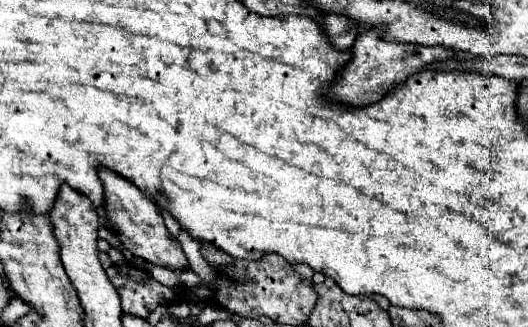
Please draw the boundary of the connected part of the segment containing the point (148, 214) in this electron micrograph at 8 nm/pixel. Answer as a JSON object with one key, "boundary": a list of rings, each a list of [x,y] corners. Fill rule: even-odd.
{"boundary":[[[100,167],[98,171],[98,177],[104,185],[104,205],[102,205],[102,211],[108,219],[108,223],[114,227],[114,231],[118,233],[122,245],[132,251],[136,257],[142,257],[154,265],[166,265],[170,269],[184,269],[188,267],[188,261],[186,261],[186,255],[184,251],[180,249],[180,243],[178,239],[172,239],[166,225],[164,225],[164,219],[158,211],[158,205],[148,197],[144,195],[144,191],[140,191],[132,181],[124,179],[122,175],[106,169],[106,167]]]}

